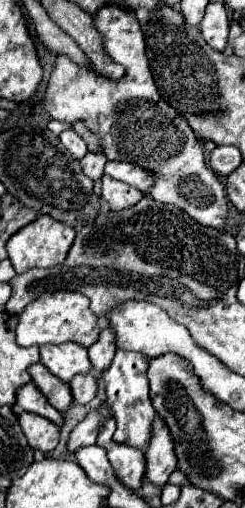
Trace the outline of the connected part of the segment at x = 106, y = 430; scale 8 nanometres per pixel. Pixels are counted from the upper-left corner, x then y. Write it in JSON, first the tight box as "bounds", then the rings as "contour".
{"bounds":[98,417,146,489],"contour":[[[110,417],[102,423],[98,445],[108,451],[108,461],[112,463],[118,479],[126,487],[138,489],[146,469],[144,451],[138,451],[138,447],[126,447],[126,443],[114,441],[114,431],[116,431],[116,423],[114,423],[114,417]]]}

